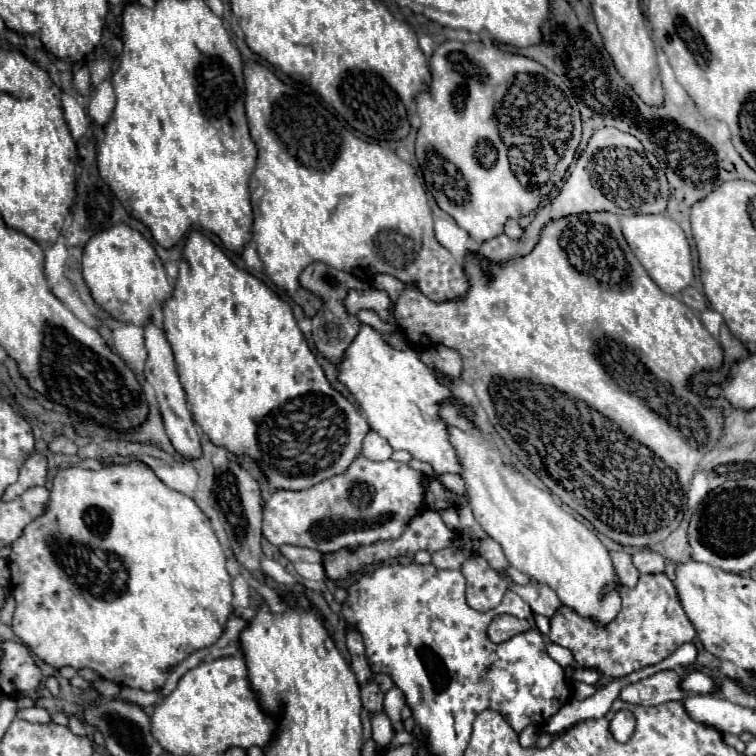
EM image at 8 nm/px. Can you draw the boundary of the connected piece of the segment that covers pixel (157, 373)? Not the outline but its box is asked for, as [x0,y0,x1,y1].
[144,322,202,458]

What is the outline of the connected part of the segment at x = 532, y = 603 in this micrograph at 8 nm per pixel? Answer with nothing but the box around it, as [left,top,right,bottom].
[508,582,562,618]

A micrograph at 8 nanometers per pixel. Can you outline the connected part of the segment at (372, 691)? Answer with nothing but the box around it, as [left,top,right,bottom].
[362,684,384,712]

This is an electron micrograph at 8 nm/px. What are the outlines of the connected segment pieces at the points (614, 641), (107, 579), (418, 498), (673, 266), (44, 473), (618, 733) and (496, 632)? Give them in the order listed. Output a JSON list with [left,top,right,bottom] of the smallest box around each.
[[548,574,696,678],[8,462,232,692],[262,456,424,554],[620,214,694,294],[4,454,48,500],[610,710,634,742],[488,614,530,644]]

